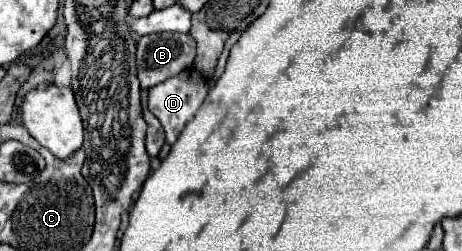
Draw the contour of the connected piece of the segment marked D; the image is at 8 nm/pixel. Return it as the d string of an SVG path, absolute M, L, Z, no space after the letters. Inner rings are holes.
M187 69L159 85L155 85L149 91L149 111L161 121L163 129L165 129L165 141L169 145L173 145L177 141L177 137L181 135L181 131L185 129L185 125L195 117L195 111L201 107L201 103L207 97L207 81L203 75L195 73L195 69Z

